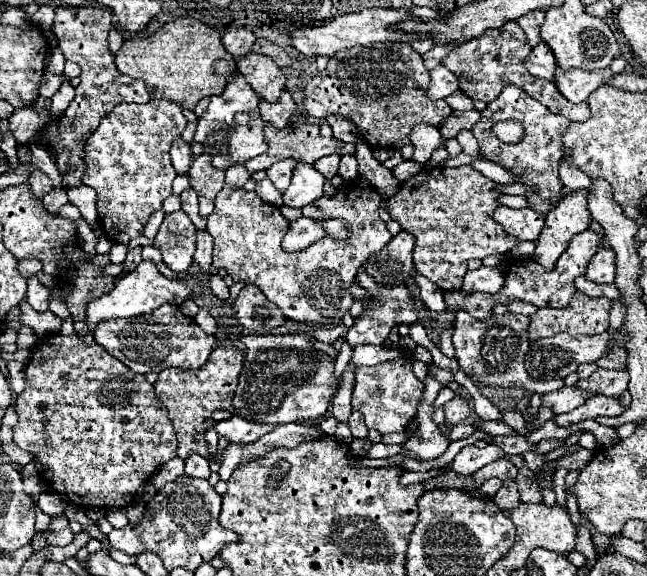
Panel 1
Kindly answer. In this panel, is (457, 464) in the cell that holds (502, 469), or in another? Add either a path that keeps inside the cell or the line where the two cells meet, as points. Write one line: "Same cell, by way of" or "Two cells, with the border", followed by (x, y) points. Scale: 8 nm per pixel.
Two cells, with the border (472, 475), (477, 470), (483, 468), (483, 466), (501, 457)

